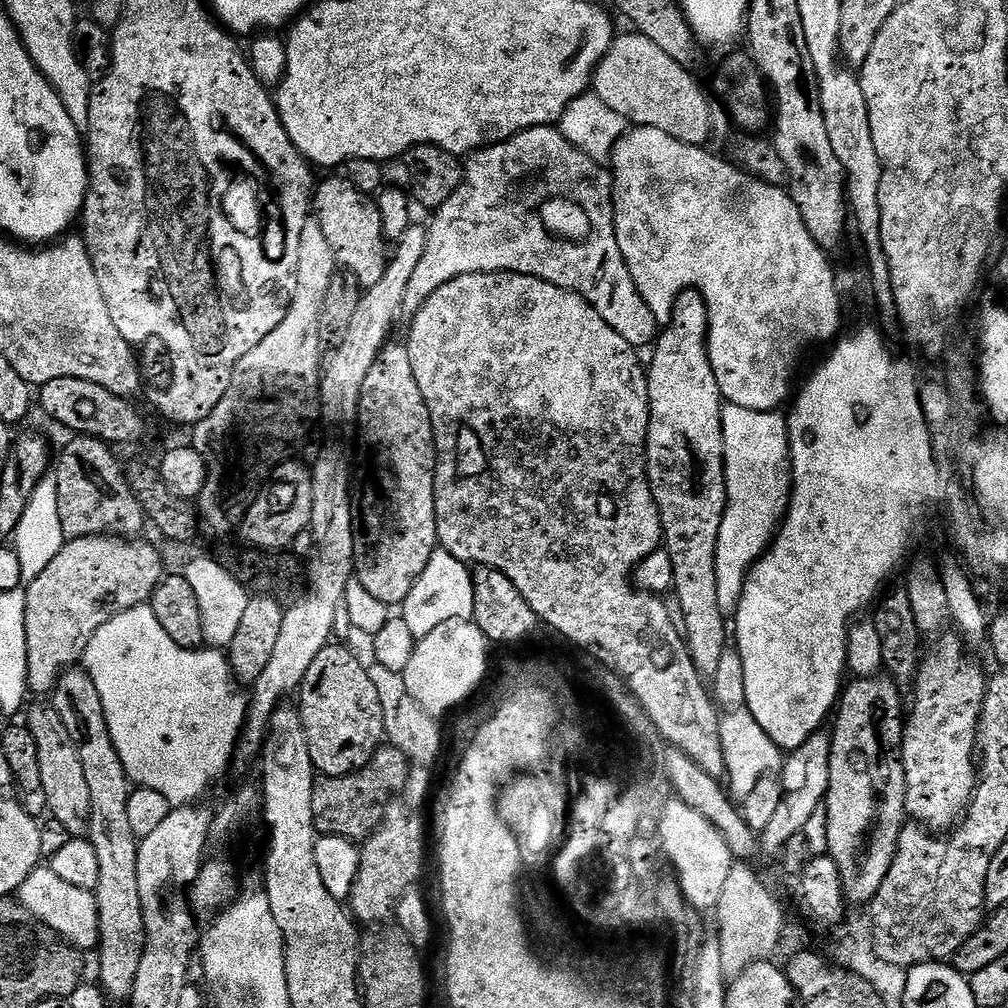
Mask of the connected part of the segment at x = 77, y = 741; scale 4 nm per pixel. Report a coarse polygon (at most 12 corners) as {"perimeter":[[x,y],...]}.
{"perimeter":[[83,667],[50,693],[90,790],[98,983],[132,995],[146,939],[130,781]]}

